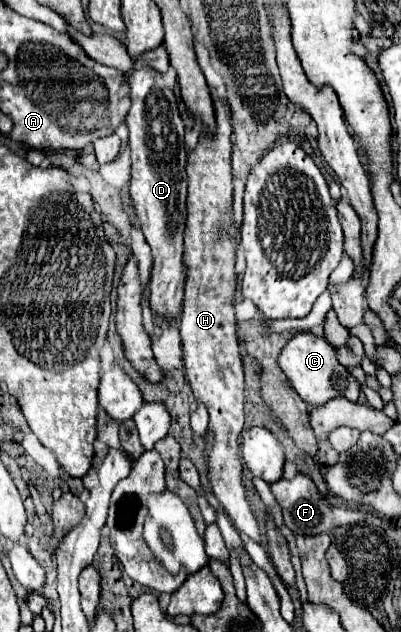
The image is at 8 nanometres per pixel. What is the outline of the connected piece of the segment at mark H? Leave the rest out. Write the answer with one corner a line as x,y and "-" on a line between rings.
215,100
215,112
217,112
217,132
205,134
201,130
197,148
189,152
189,196
187,196
187,228
185,228
185,252
187,252
187,282
185,282
185,298
183,298
183,312
181,312
181,342
183,342
183,362
187,370
187,380
193,388
193,394
199,402
203,402
209,410
209,428
215,436
215,444
209,450
209,482
213,488
213,494
225,508
227,516
231,518
233,526
253,538
255,542
261,542
261,530
257,524
257,516
247,502
245,486
243,486
243,466
241,466
241,454
239,454
239,436
243,432
243,386
245,386
245,374
243,374
243,360
239,354
239,342
237,342
237,320
233,310
233,292
235,292
235,242
229,236
229,228
233,226
233,212
231,212
231,196
233,196
233,184
231,184
231,146
233,146
233,130
225,116
223,106

